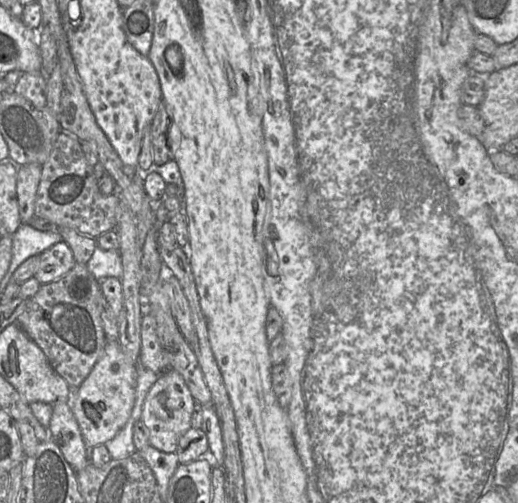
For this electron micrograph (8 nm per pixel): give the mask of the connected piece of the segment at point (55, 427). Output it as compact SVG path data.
M57 400L51 405L52 416L48 428L51 438L77 473L89 463L80 427L67 400Z

